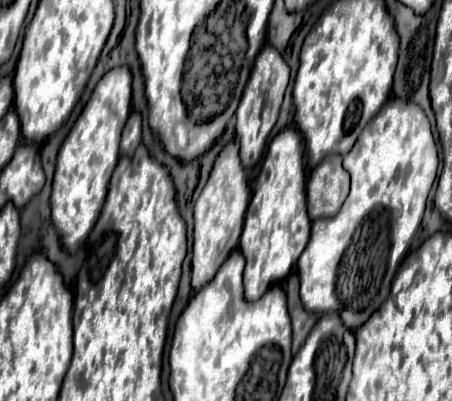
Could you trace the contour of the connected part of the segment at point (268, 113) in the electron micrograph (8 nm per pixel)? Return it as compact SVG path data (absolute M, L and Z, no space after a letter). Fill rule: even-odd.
M265 44L263 50L255 58L247 88L243 90L243 96L241 96L237 114L235 114L237 116L235 130L237 130L237 140L239 140L239 154L241 154L241 162L245 168L253 168L263 154L267 136L277 122L279 106L283 102L283 92L287 88L287 82L289 82L289 66L285 64L285 60L281 58L281 54L275 46Z

